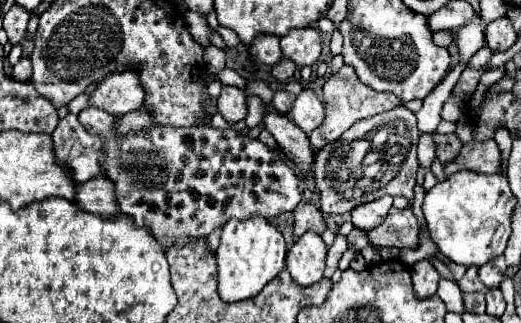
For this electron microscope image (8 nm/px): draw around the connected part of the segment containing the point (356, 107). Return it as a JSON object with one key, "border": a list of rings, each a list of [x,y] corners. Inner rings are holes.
{"border":[[[344,65],[336,75],[332,75],[324,85],[324,103],[326,103],[326,119],[318,127],[318,131],[312,131],[312,147],[322,149],[324,145],[340,139],[340,135],[354,123],[365,118],[380,115],[388,109],[398,107],[402,101],[394,93],[378,93],[366,85],[362,85],[354,73],[352,67]]]}

